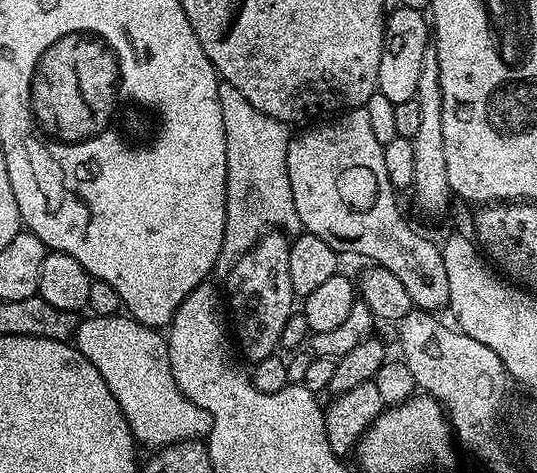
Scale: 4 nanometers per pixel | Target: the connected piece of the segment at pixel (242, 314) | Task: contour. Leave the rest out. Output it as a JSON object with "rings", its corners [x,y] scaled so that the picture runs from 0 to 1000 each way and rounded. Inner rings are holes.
{"rings":[[[518,486],[495,490],[443,554],[430,564],[430,577],[419,586],[419,600],[423,600],[419,626],[426,636],[426,668],[434,679],[434,710],[441,721],[441,736],[449,753],[449,742],[453,742],[454,755],[451,753],[451,759],[454,763],[460,759],[467,761],[466,765],[480,765],[497,759],[503,753],[514,751],[516,738],[521,734],[520,717],[523,715],[523,698],[531,698],[531,681],[546,658],[546,645],[542,645],[546,619],[542,598],[538,596],[540,526],[542,507],[536,505],[529,493]]]}

